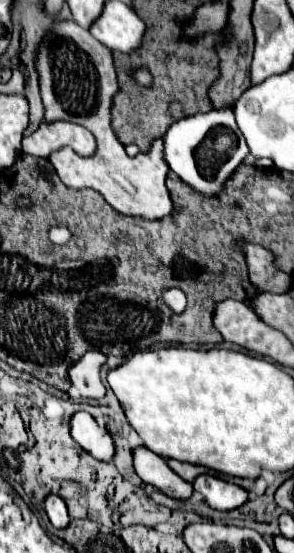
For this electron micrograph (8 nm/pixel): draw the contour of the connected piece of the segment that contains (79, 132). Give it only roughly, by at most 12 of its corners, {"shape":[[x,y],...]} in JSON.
{"shape":[[42,122],[24,136],[22,152],[48,158],[64,146],[80,156],[96,150],[84,126]]}

